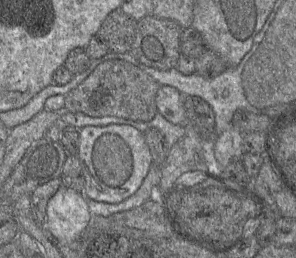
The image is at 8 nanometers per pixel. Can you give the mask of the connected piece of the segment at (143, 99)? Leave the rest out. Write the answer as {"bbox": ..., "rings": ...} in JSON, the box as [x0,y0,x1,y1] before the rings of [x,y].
{"bbox":[64,59,160,121],"rings":[[[119,59],[99,64],[77,87],[65,95],[64,110],[90,117],[119,117],[133,121],[150,121],[158,112],[156,94],[160,84],[135,65]]]}

